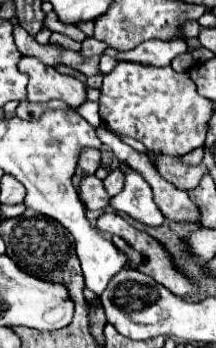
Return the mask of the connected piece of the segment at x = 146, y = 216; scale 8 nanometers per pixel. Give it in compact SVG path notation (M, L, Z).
M125 161L119 163L119 171L125 175L125 187L119 195L115 195L109 201L109 205L115 211L123 211L123 213L143 221L145 225L151 225L151 227L161 225L163 215L153 201L149 183L135 169L131 169Z

